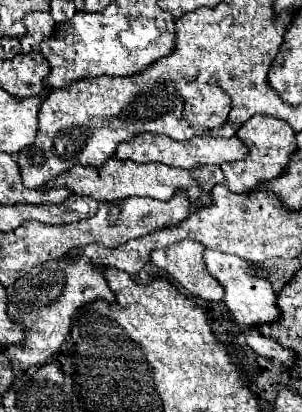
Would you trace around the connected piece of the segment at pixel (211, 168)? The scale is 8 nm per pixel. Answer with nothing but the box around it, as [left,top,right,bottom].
[191,165,225,191]

